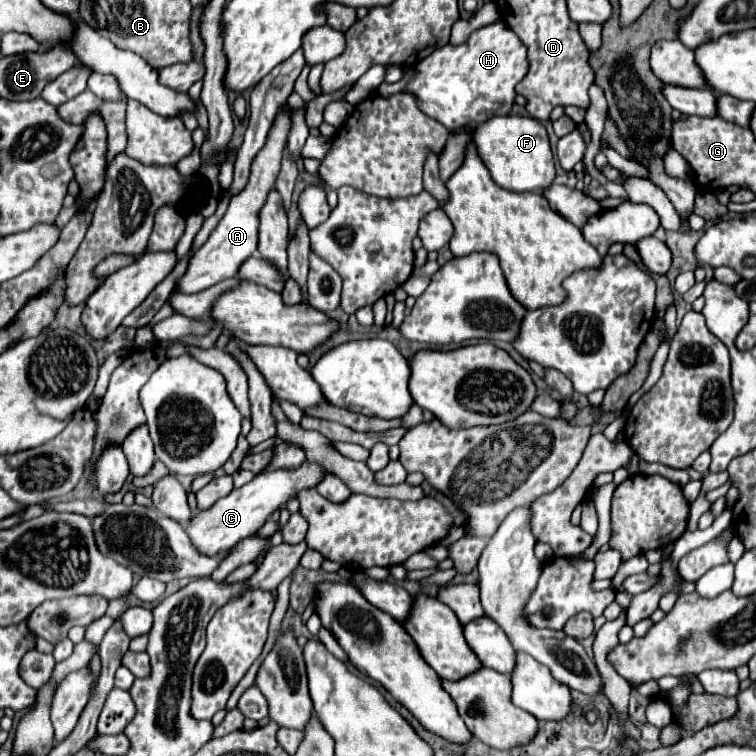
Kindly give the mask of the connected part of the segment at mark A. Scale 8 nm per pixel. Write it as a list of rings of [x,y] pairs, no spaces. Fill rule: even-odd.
[[[284,104],[278,110],[278,114],[274,118],[274,124],[272,124],[272,128],[268,132],[268,138],[266,138],[264,148],[252,160],[250,178],[248,178],[246,188],[230,200],[230,206],[228,206],[226,214],[222,216],[222,220],[218,222],[216,230],[210,234],[210,238],[206,240],[206,244],[194,254],[194,258],[188,264],[188,270],[186,270],[184,278],[176,282],[182,294],[194,294],[194,292],[200,292],[204,288],[214,286],[220,280],[226,280],[226,278],[236,276],[240,264],[248,256],[252,256],[254,250],[258,248],[260,206],[268,198],[268,192],[272,188],[276,188],[276,178],[278,178],[278,172],[280,172],[280,164],[282,164],[286,140],[288,140],[290,130],[292,130],[292,110],[294,108],[290,108],[288,104]]]

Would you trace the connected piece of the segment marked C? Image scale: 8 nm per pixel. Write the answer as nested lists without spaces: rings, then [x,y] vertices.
[[[304,462],[298,470],[276,470],[276,472],[258,474],[254,476],[254,480],[250,480],[242,488],[234,488],[228,496],[220,498],[212,508],[192,516],[184,530],[188,532],[192,546],[200,554],[218,556],[220,552],[230,550],[244,536],[250,536],[256,530],[260,530],[276,508],[282,508],[300,490],[314,488],[322,480],[322,476],[324,476],[324,468],[312,462]]]

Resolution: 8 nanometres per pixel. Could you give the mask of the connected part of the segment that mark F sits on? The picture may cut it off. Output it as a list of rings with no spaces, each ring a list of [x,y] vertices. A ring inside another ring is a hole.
[[[492,116],[474,132],[478,156],[488,168],[492,180],[510,192],[542,192],[556,178],[556,164],[546,128],[532,116]]]

